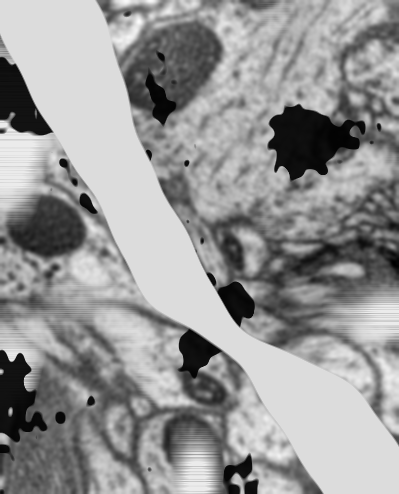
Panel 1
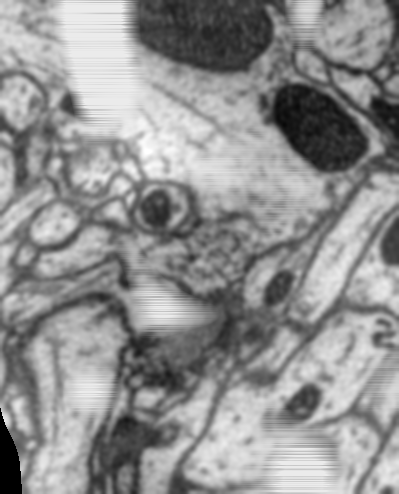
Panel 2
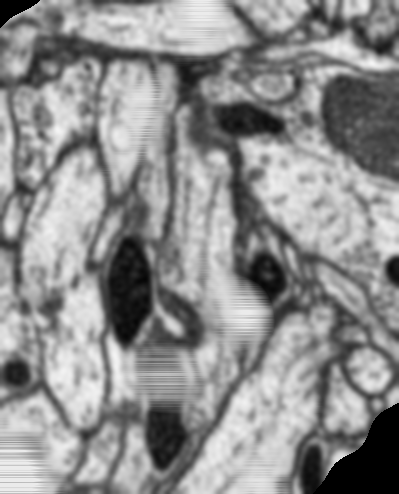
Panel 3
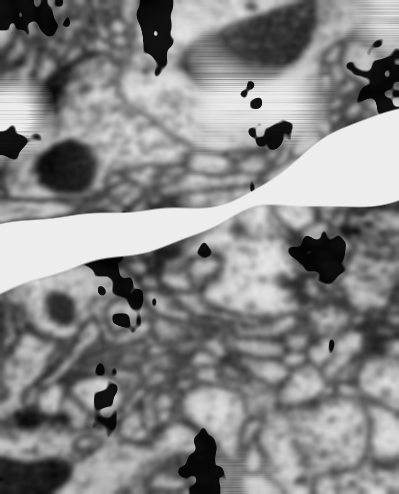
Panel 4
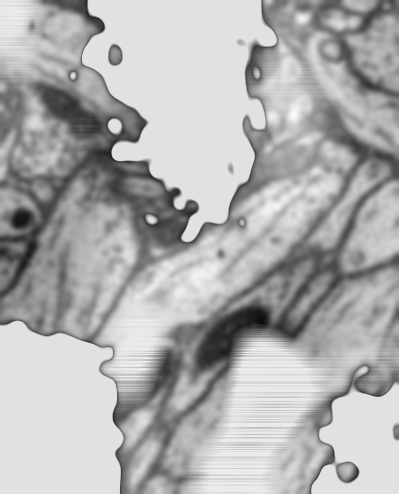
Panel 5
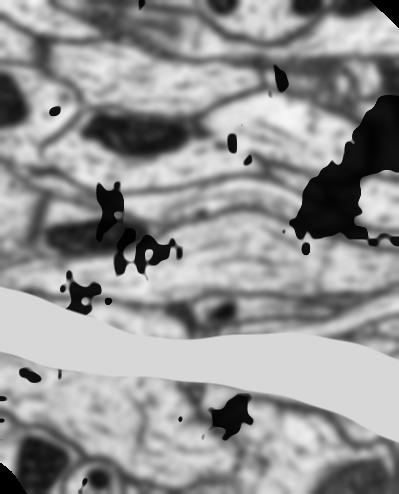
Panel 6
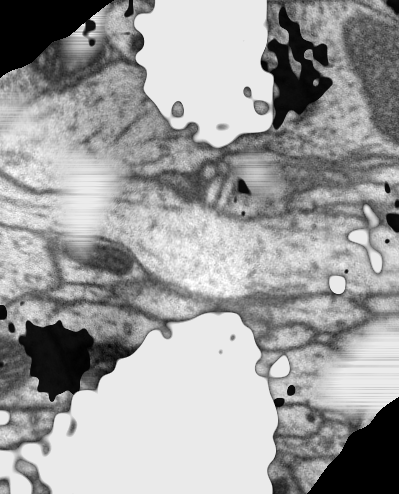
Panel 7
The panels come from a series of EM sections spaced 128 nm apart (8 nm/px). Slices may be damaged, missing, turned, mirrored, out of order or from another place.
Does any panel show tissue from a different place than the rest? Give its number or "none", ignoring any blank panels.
4

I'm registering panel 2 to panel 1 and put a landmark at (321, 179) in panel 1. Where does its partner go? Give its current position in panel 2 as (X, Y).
(181, 241)

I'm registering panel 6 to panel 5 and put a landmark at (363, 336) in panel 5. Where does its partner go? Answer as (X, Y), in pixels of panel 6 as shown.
(273, 112)

